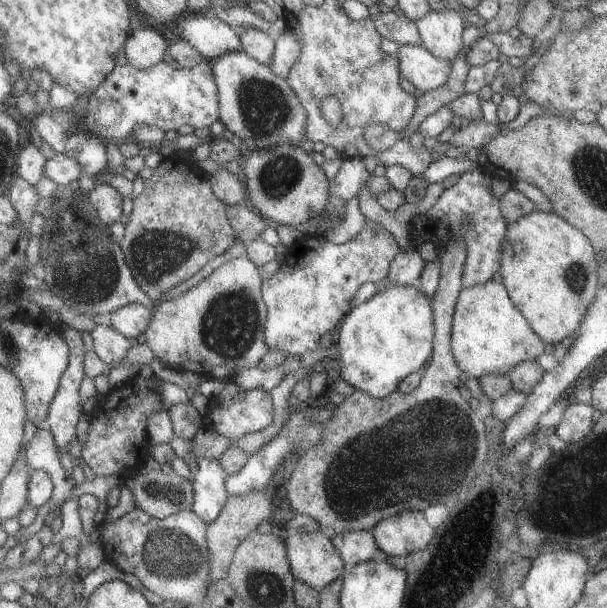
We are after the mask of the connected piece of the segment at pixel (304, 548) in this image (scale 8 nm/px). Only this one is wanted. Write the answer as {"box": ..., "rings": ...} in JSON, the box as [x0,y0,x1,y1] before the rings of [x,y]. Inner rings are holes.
{"box":[283,530,343,590],"rings":[[[319,530],[287,533],[283,544],[295,580],[320,590],[341,577],[343,562],[325,533]]]}

